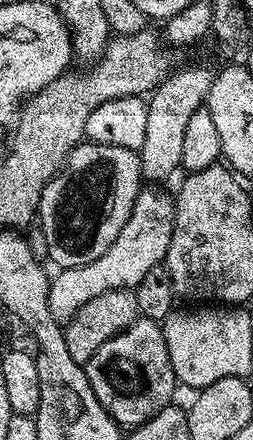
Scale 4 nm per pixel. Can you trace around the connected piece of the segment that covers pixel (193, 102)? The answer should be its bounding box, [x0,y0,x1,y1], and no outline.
[139,64,215,182]

